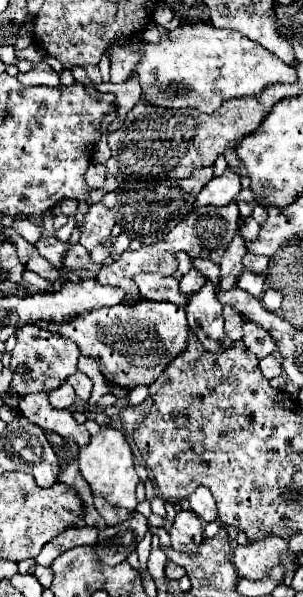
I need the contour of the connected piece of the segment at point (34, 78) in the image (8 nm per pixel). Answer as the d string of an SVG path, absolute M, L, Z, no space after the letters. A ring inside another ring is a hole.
M40 62L40 64L34 64L30 72L22 74L18 72L16 76L20 80L20 84L24 86L60 86L60 76L46 64L46 62Z

